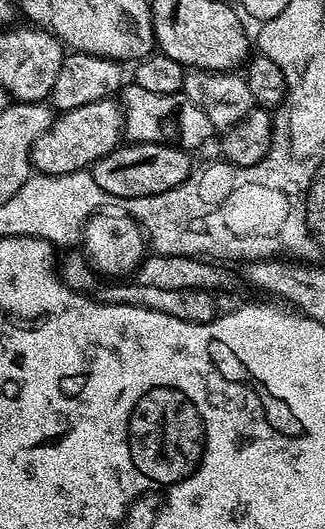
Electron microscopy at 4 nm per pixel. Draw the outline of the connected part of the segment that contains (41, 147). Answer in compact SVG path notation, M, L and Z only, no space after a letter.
M114 97L85 104L82 108L64 110L52 121L51 127L44 134L39 134L31 149L31 164L41 174L72 174L95 165L98 158L104 158L109 151L120 145L124 137L123 107Z

